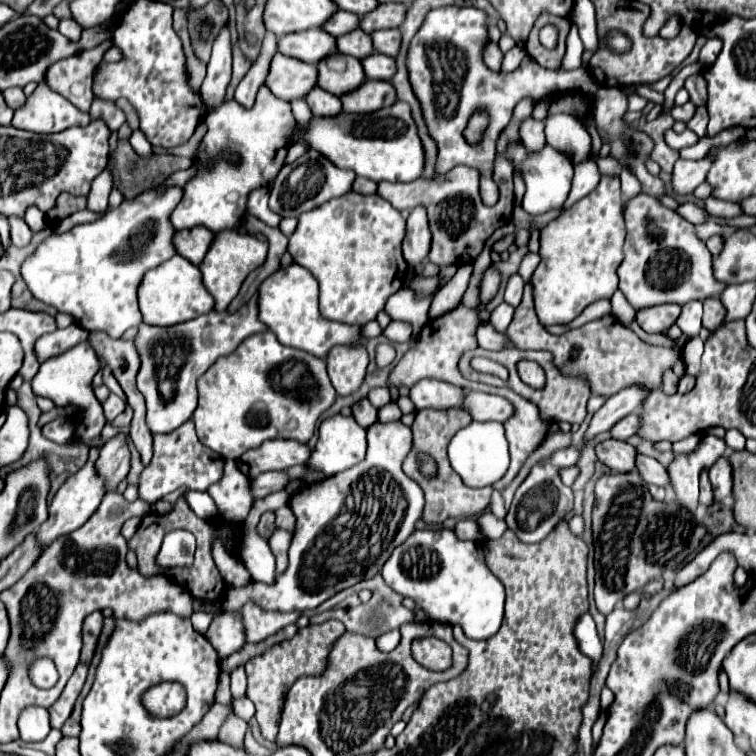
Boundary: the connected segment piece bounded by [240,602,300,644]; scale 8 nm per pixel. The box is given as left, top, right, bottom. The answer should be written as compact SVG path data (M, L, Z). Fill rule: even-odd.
M248 602L242 612L242 622L244 622L244 630L246 630L246 642L254 644L254 642L262 642L268 636L276 634L278 630L282 630L288 624L294 624L296 618L300 614L284 614L284 612L266 612L262 608L258 608L254 602Z

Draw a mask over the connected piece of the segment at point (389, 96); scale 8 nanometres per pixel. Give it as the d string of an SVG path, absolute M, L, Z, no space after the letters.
M366 80L358 90L344 94L340 100L344 110L350 114L370 114L378 108L392 106L398 100L398 96L390 82Z

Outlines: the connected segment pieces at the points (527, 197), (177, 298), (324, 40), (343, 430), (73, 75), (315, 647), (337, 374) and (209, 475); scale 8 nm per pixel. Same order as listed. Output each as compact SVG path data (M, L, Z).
M510 146L506 154L514 162L514 166L520 168L522 174L524 174L526 194L524 194L524 200L522 200L522 208L528 214L544 214L548 210L564 206L564 202L566 202L566 198L570 194L572 176L574 176L574 166L572 166L572 162L564 154L558 154L550 146L546 146L538 154L528 154L524 150L524 146Z
M172 256L146 274L138 288L138 302L144 324L148 326L176 326L178 322L188 322L214 310L214 298L206 292L200 270L192 262L186 262L186 258L178 256Z
M312 28L306 32L294 32L278 40L278 52L298 58L308 64L318 64L322 58L328 58L336 50L336 38L326 34L322 28Z
M336 414L320 424L318 444L308 464L326 476L334 476L362 462L364 454L366 430L354 418Z
M112 40L100 44L98 48L86 50L82 54L64 58L50 66L46 74L46 84L70 100L78 110L88 112L94 100L92 96L92 74L94 68L100 64L104 50L112 46Z
M328 620L324 624L312 624L306 628L300 628L298 634L292 640L280 642L272 646L272 650L266 650L260 656L254 656L246 662L246 676L248 676L248 698L256 706L256 720L260 726L260 732L266 740L276 742L278 736L278 718L282 714L282 706L286 700L286 690L290 690L292 682L296 682L302 676L318 676L324 674L328 668L328 654L334 646L334 642L346 632L346 626L340 620Z
M336 346L326 362L332 386L340 396L350 396L362 386L368 370L368 352L364 346Z
M192 420L182 424L178 430L164 434L164 436L154 436L154 458L148 468L142 470L140 480L138 480L138 498L146 504L154 504L166 494L186 488L186 490L198 490L206 492L214 482L222 478L222 458L208 450L206 446L200 444Z

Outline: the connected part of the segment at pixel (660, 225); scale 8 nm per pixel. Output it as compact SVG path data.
M638 194L626 206L626 244L624 260L618 268L620 290L628 304L638 312L646 306L680 304L720 296L728 286L712 274L712 254L694 236L694 226L674 210L664 208L654 196Z

